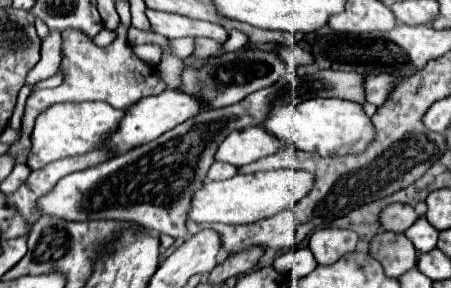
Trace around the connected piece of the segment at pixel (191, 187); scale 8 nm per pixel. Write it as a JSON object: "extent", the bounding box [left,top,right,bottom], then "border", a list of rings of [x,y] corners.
{"extent":[40,87,272,239],"border":[[[272,87],[270,89],[260,89],[240,103],[220,107],[220,109],[204,109],[202,113],[194,115],[192,119],[180,123],[178,127],[166,131],[154,141],[148,141],[132,151],[126,151],[122,155],[116,155],[110,161],[104,161],[92,169],[84,169],[80,173],[70,173],[64,179],[58,181],[58,185],[40,199],[40,211],[42,215],[52,215],[58,219],[68,219],[68,221],[90,221],[90,219],[116,219],[116,221],[136,221],[142,227],[154,231],[154,233],[166,233],[176,237],[186,239],[186,217],[190,211],[190,201],[194,193],[204,185],[206,173],[210,165],[214,163],[214,155],[220,147],[220,143],[238,129],[254,127],[260,125],[256,119],[264,119],[266,111],[272,107]]]}

